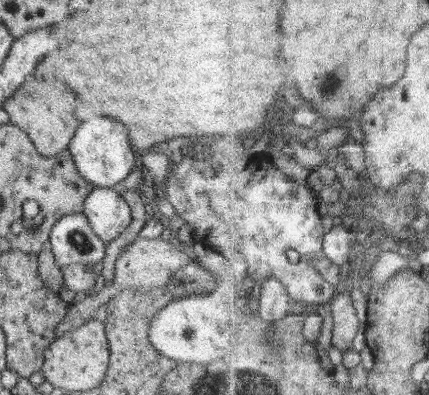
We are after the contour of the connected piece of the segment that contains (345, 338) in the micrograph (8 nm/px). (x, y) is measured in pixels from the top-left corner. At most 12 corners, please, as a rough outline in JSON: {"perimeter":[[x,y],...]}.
{"perimeter":[[340,291],[331,303],[333,345],[355,346],[361,316],[355,298]]}

